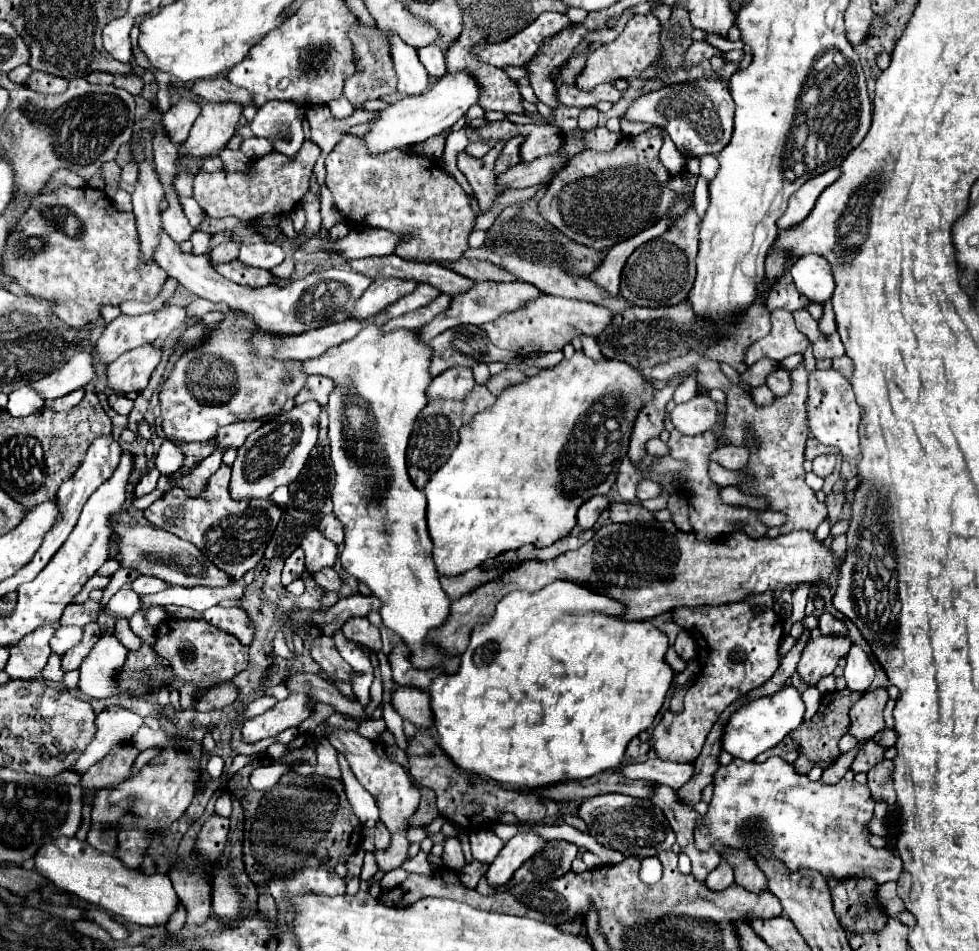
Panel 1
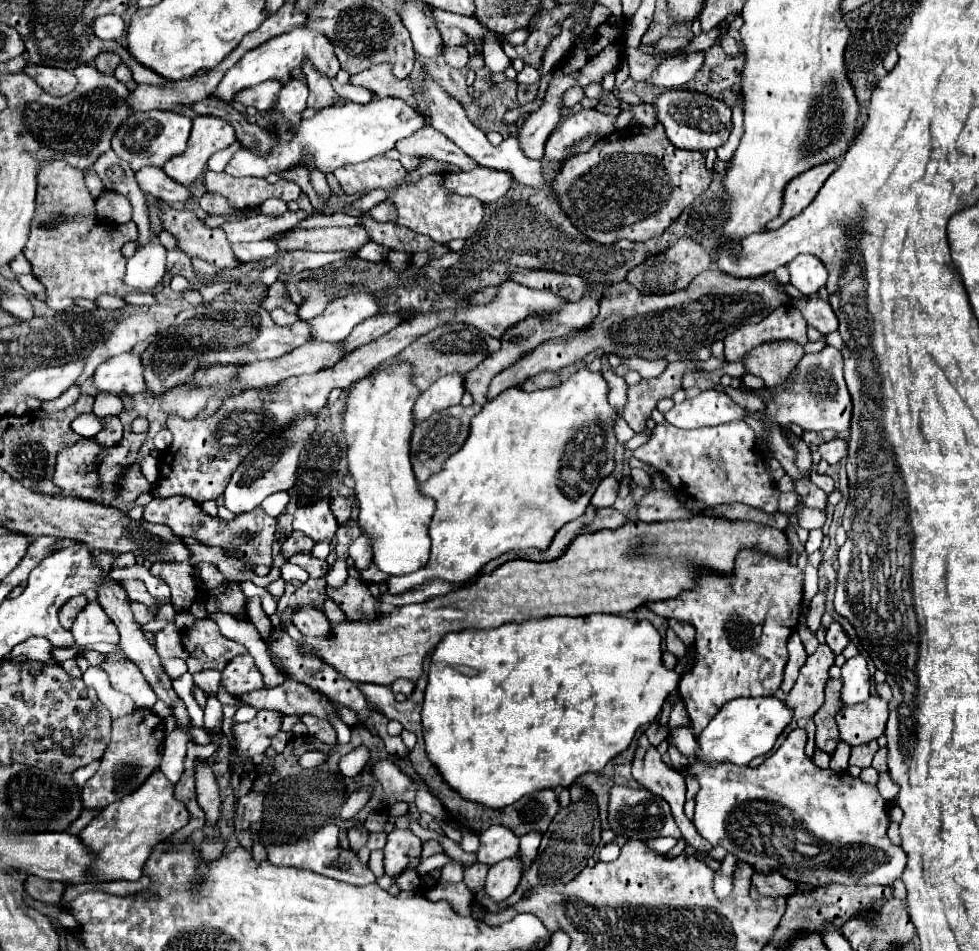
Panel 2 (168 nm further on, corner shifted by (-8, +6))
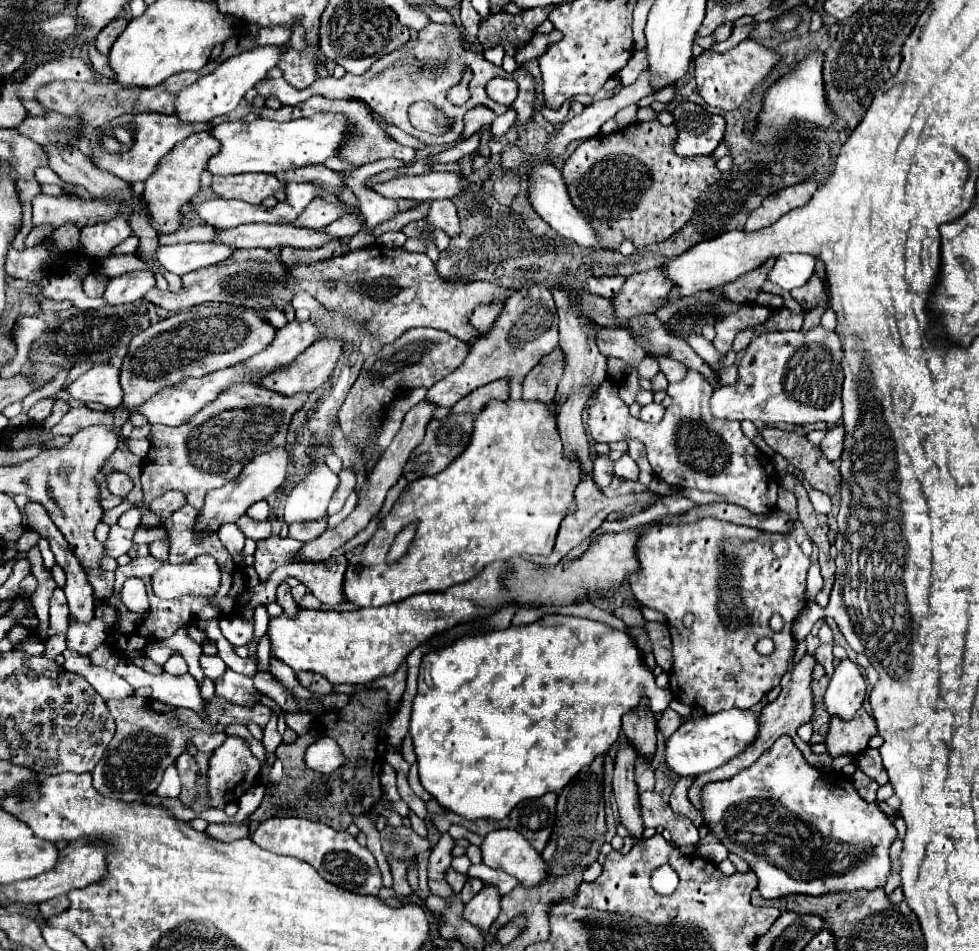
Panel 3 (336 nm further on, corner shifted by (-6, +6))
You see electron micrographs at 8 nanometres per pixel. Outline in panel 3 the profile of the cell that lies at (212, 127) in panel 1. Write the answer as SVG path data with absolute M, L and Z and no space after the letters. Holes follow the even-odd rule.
M199 131L189 135L183 143L175 145L175 151L171 151L171 155L167 155L167 159L163 159L163 163L159 163L159 169L147 177L145 181L145 201L149 203L149 211L153 217L153 229L157 229L159 233L173 233L179 229L181 225L181 205L189 203L193 199L193 195L199 191L199 177L203 173L203 169L207 167L209 159L219 151L219 141L209 133L209 131Z

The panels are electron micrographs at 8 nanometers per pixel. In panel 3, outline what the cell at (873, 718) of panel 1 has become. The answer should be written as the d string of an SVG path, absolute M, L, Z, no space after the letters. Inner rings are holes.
M861 711L859 715L855 715L849 721L833 715L829 737L827 737L825 745L827 745L829 755L833 755L833 757L845 755L845 753L857 755L867 749L869 739L873 735L877 735L877 725L869 713Z

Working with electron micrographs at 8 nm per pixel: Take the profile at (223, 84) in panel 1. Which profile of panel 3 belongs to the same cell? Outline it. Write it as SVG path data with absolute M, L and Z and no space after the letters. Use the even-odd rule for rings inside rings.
M431 23L431 27L427 27L427 31L421 31L417 37L413 37L407 43L407 47L401 47L399 51L393 51L393 53L381 57L363 75L345 73L343 79L335 79L335 77L317 79L311 87L301 89L301 91L297 91L295 87L291 87L283 77L281 79L263 79L263 83L255 85L255 91L257 91L257 95L261 95L265 99L271 97L271 95L275 95L283 105L297 105L301 101L307 101L313 93L325 95L329 99L363 99L363 101L367 101L371 105L373 111L377 111L379 115L383 115L383 119L387 123L397 125L399 129L403 129L405 133L417 137L419 141L423 141L427 145L437 145L437 143L453 143L453 141L459 139L461 129L463 129L463 115L469 109L473 109L477 105L485 105L485 107L493 109L497 115L501 115L501 113L505 113L509 109L505 105L495 103L487 95L487 91L485 91L487 83L493 77L501 77L501 75L505 79L513 79L519 85L519 95L513 101L513 109L517 111L517 123L525 123L533 115L533 101L535 101L535 83L533 83L533 77L523 67L519 67L515 73L505 73L501 67L489 63L475 47L471 47L471 43L461 35L461 31L457 29L457 25L437 25L437 23ZM465 67L469 67L473 71L473 79L469 83L471 97L469 97L469 101L465 105L457 107L457 105L453 105L453 103L447 101L447 91L461 81L461 71ZM423 99L425 101L433 101L435 99L435 105L439 109L449 111L449 119L453 119L449 131L439 133L439 135L431 135L431 133L415 129L409 123L409 115L407 115L409 105L415 103L415 101L423 101Z

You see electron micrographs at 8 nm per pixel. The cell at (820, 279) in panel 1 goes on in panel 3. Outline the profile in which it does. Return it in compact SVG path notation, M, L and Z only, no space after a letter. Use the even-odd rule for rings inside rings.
M787 253L777 257L775 267L769 273L769 279L781 285L785 291L791 291L795 287L803 287L811 279L813 269L815 269L815 259L811 255Z

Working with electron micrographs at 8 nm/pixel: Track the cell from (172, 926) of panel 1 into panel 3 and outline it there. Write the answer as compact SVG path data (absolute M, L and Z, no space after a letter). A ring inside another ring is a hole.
M211 823L205 833L209 833L211 837L215 837L219 841L233 841L233 839L239 839L239 837L247 837L249 827L243 825L243 823L239 823L239 825L233 825L233 823L221 823L221 825Z

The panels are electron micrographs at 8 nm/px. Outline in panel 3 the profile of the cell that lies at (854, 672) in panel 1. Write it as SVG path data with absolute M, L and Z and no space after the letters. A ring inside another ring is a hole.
M845 659L835 667L835 673L831 675L823 705L831 715L851 719L861 709L865 693L867 683L861 673L861 667Z

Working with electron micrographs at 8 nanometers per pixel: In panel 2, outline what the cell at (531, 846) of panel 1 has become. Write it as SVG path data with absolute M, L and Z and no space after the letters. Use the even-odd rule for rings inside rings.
M515 857L509 861L501 861L489 867L487 881L485 881L485 893L493 901L501 903L515 891L519 879L521 879L521 859Z

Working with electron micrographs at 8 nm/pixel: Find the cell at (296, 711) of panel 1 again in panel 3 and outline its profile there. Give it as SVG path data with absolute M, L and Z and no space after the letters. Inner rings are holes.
M237 735L227 737L225 743L221 747L217 747L209 759L209 771L207 771L207 777L209 777L207 785L209 785L209 795L211 795L209 805L215 809L223 809L227 803L237 801L257 781L259 769L261 769L261 763L251 753L249 741L243 737L237 737Z

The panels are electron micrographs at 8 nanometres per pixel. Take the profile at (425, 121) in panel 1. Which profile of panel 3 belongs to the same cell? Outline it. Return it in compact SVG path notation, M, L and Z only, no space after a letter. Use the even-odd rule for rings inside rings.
M315 113L311 117L295 119L289 123L277 123L267 119L247 121L223 121L211 129L221 141L221 151L211 157L207 169L213 175L237 175L237 173L281 173L295 171L307 165L325 163L337 157L345 141L355 135L355 125L343 113Z

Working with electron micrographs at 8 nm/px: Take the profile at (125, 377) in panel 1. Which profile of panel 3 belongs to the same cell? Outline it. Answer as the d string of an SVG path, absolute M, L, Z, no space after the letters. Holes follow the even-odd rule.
M111 363L93 365L85 375L67 387L67 393L75 401L103 403L107 409L117 407L123 401L123 389L119 383L119 369Z

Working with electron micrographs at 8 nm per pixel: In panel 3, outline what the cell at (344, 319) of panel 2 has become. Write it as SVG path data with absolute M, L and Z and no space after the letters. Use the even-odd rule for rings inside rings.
M311 319L307 321L291 321L285 327L279 329L279 335L275 337L275 343L267 347L267 351L261 351L259 355L253 355L251 359L243 361L243 365L249 371L255 371L255 367L267 367L277 369L281 365L291 363L295 357L299 357L309 345L319 341L323 337L317 323Z

